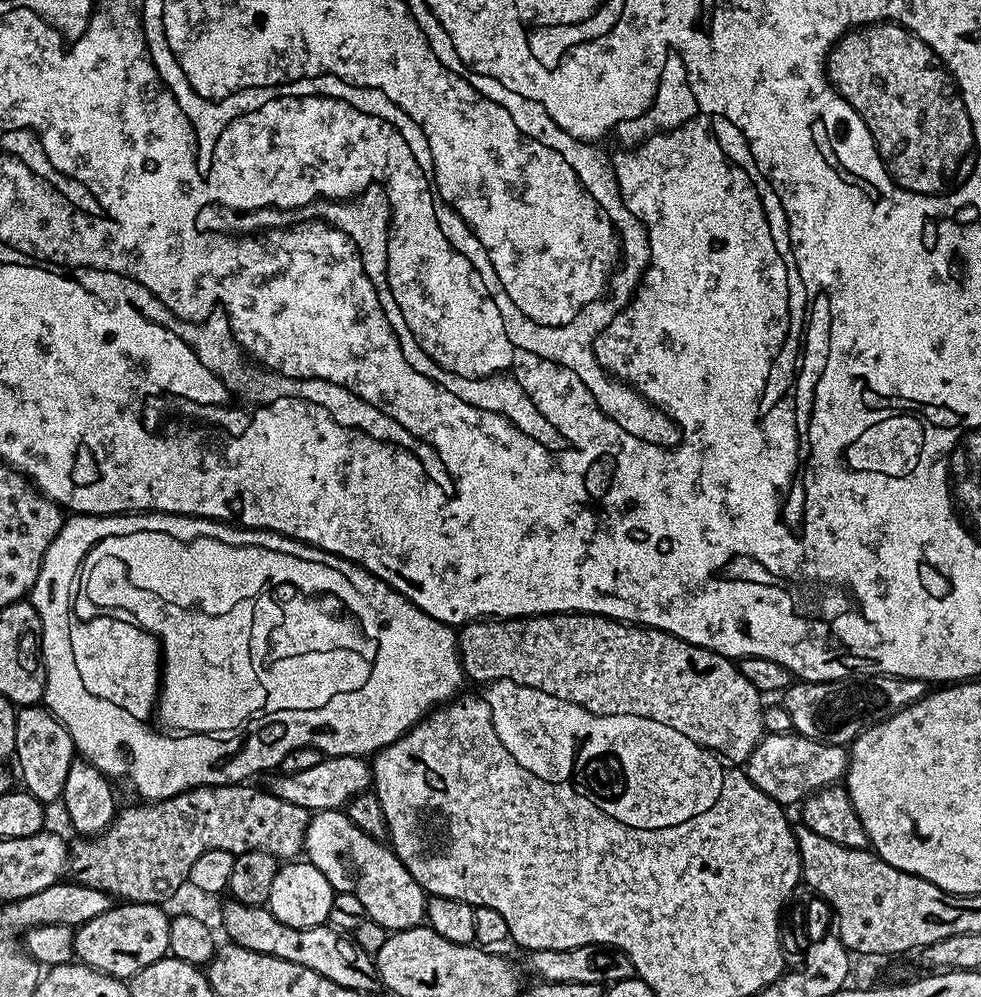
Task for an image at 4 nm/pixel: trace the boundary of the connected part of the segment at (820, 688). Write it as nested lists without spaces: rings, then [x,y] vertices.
[[[856,676],[847,680],[794,682],[782,693],[782,703],[799,736],[823,744],[851,745],[870,726],[898,714],[926,695],[923,680],[901,676]]]

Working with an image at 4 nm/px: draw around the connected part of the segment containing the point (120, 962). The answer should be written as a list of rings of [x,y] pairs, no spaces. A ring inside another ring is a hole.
[[[117,903],[106,914],[98,914],[98,918],[90,918],[90,922],[75,929],[75,959],[88,968],[127,981],[138,970],[169,955],[170,916],[164,910],[159,904]]]

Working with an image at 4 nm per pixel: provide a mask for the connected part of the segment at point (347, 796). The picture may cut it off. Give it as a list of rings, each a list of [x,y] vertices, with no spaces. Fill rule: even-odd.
[[[329,756],[321,758],[318,766],[310,766],[310,770],[276,774],[270,784],[275,796],[286,802],[294,802],[294,806],[307,808],[309,813],[330,812],[343,809],[355,797],[369,791],[372,782],[372,770],[369,761],[362,756]]]

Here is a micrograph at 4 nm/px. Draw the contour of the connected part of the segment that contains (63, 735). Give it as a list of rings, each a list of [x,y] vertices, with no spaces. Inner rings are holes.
[[[29,704],[17,711],[14,731],[14,763],[20,767],[23,791],[41,800],[45,806],[59,801],[64,794],[66,774],[70,771],[72,761],[78,756],[66,726],[62,726],[60,719],[49,712],[47,707]]]

